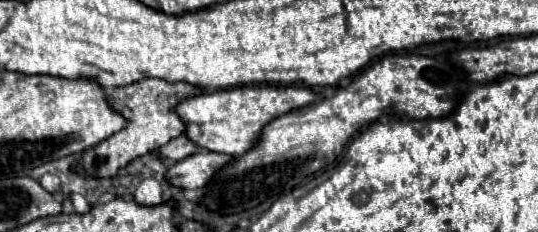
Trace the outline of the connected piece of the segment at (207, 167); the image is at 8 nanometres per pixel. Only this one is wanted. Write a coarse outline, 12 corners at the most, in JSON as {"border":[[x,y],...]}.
{"border":[[197,151],[177,161],[165,179],[181,189],[195,189],[233,157]]}

